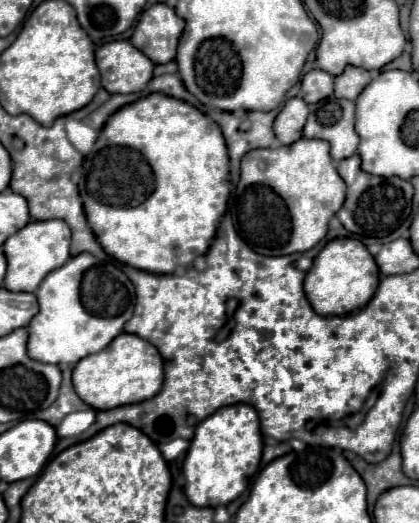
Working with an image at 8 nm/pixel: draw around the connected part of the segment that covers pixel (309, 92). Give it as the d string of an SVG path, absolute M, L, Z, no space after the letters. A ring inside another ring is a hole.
M311 69L301 81L301 97L307 103L319 103L333 93L333 75L321 69Z

